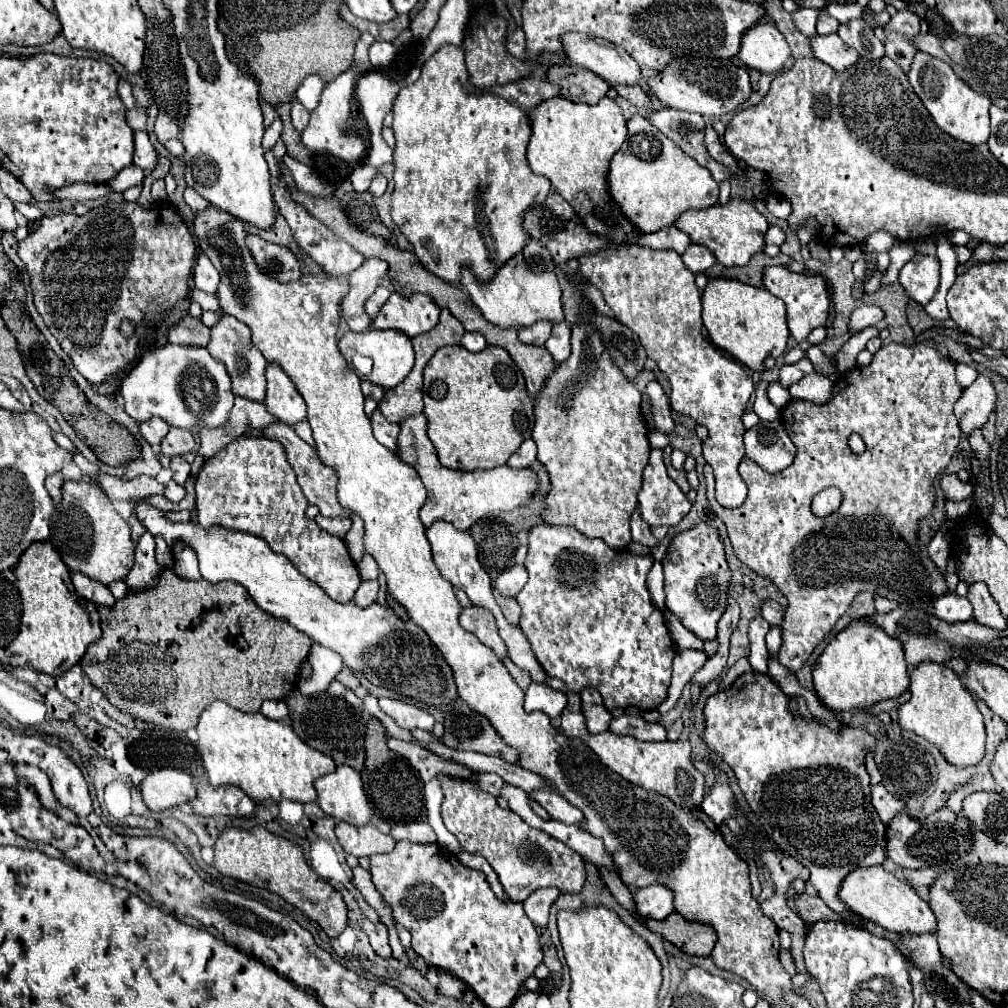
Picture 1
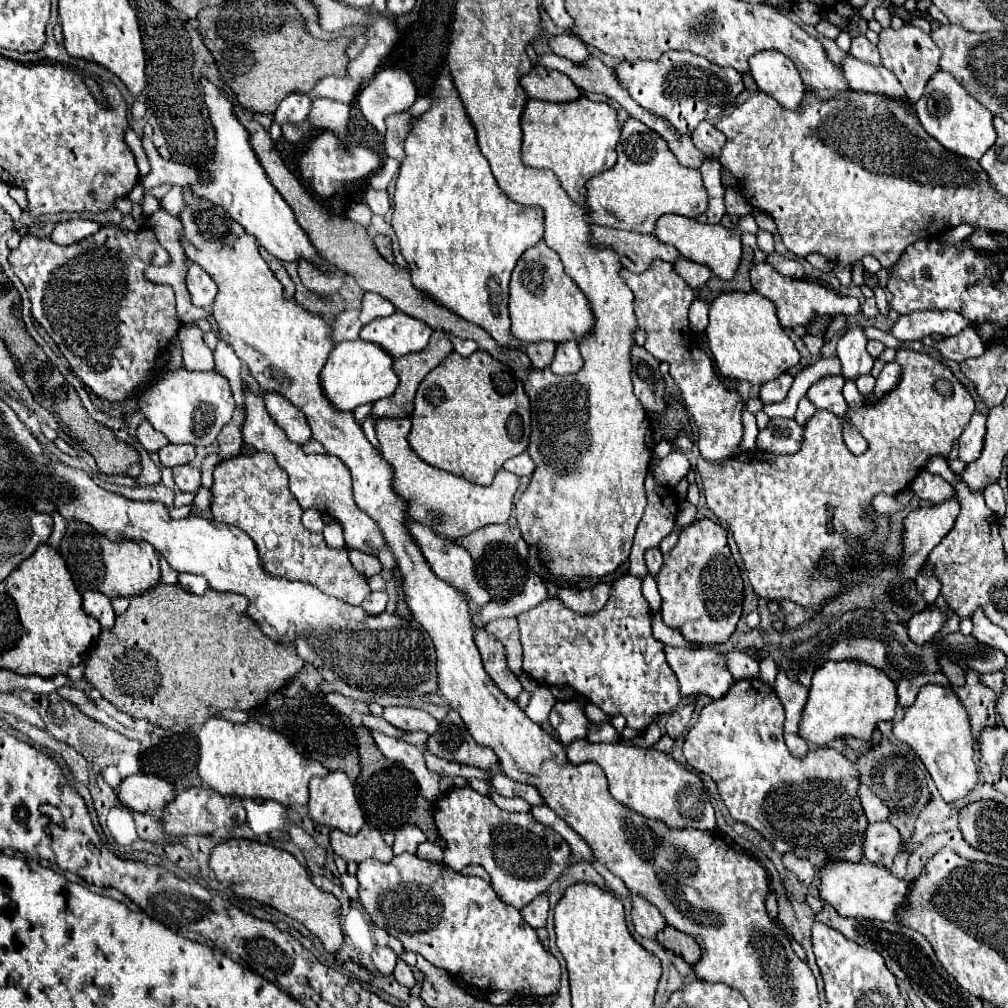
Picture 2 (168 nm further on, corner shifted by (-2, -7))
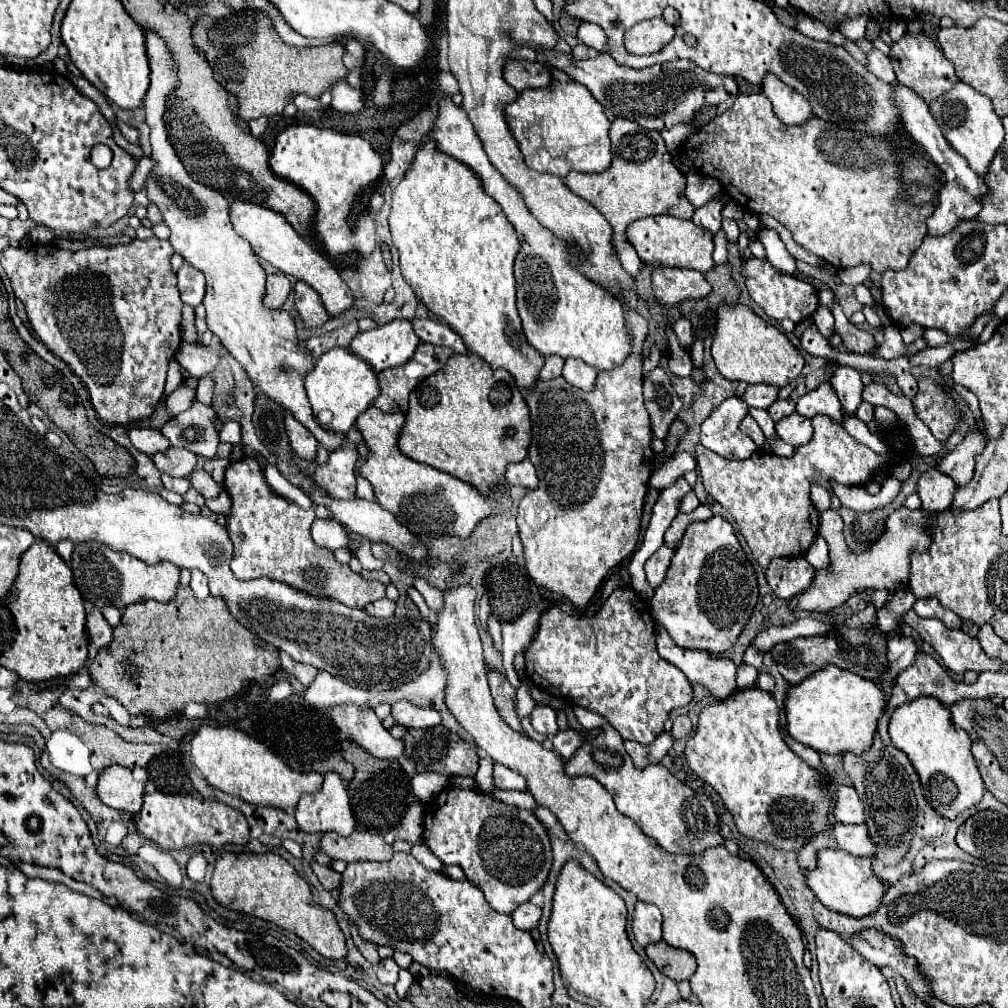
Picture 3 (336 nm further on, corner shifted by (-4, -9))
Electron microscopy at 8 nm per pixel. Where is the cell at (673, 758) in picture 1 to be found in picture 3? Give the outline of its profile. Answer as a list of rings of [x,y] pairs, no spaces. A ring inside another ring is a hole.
[[[604,725],[598,737],[588,739],[578,747],[574,757],[566,763],[566,775],[588,775],[598,779],[598,783],[612,795],[618,811],[636,821],[646,835],[654,837],[658,845],[672,855],[700,855],[710,847],[724,845],[714,805],[706,803],[706,797],[678,781],[660,763],[636,769],[622,747],[620,735],[610,725]]]

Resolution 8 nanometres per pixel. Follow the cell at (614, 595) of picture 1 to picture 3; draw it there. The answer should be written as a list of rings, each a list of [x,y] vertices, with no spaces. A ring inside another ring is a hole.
[[[630,587],[612,591],[612,595],[590,619],[570,617],[560,609],[548,609],[540,617],[534,641],[526,649],[526,673],[536,685],[556,697],[570,699],[574,705],[606,717],[622,739],[632,739],[642,745],[650,745],[664,731],[664,721],[670,711],[686,707],[694,693],[686,675],[666,659],[660,659],[654,643],[654,619],[648,611],[648,601],[642,601]]]

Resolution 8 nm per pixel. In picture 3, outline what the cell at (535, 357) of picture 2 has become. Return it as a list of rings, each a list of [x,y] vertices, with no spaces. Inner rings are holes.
[[[546,357],[546,365],[544,369],[540,371],[540,381],[550,381],[554,377],[560,377],[562,375],[562,367],[564,367],[564,359],[562,357]]]

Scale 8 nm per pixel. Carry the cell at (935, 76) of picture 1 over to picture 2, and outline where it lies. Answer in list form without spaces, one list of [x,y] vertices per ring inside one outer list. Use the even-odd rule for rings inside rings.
[[[938,71],[936,75],[932,75],[932,81],[928,81],[924,95],[914,103],[914,109],[920,117],[922,127],[932,137],[936,137],[946,149],[962,157],[978,161],[996,141],[996,131],[992,127],[994,115],[972,95],[968,95],[964,87],[958,85],[956,79],[946,71]]]

